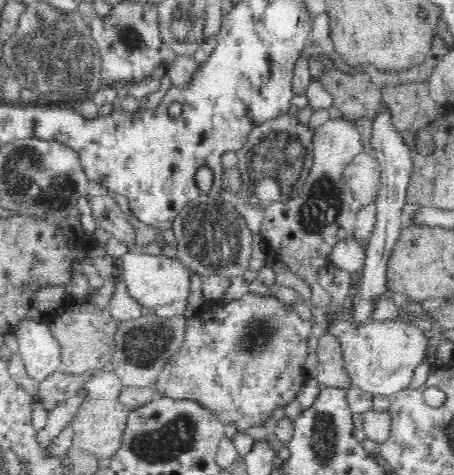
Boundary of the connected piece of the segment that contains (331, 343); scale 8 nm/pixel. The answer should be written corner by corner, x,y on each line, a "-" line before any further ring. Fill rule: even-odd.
329,327
318,338
315,349
317,354
317,380
322,386
346,386
350,385
343,348
340,337
336,336

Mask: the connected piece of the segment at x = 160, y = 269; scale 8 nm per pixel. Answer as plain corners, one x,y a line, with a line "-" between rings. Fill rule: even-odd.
139,251
129,252
122,257
123,278
128,292
140,302
140,304
156,304
166,300
168,304
176,300
186,300
190,292
190,276
192,272
176,258
168,258
164,254
148,256

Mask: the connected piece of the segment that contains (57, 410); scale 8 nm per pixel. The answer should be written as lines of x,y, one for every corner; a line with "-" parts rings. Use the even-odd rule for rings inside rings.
81,388
75,396
60,401
55,408
49,411
49,416
43,429
34,432
34,441
44,448
49,445
53,438
56,438
60,431
70,424
75,417
79,406
85,400
86,391

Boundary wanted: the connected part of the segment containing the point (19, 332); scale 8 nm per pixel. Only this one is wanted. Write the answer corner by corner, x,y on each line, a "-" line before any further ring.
45,319
21,322
11,332
20,344
20,356
30,376
46,378
60,366
60,346

